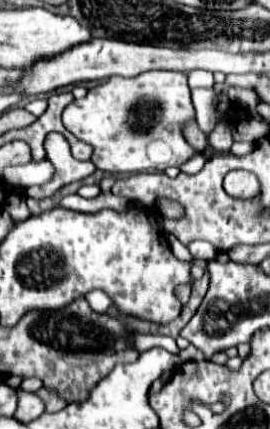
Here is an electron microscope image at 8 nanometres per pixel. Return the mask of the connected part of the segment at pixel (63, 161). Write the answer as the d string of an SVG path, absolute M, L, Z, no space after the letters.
M49 133L45 138L44 148L46 158L54 165L54 175L42 187L28 187L24 191L26 197L32 197L32 199L52 197L60 187L74 181L82 181L96 171L92 161L78 161L72 157L70 145L61 133Z

